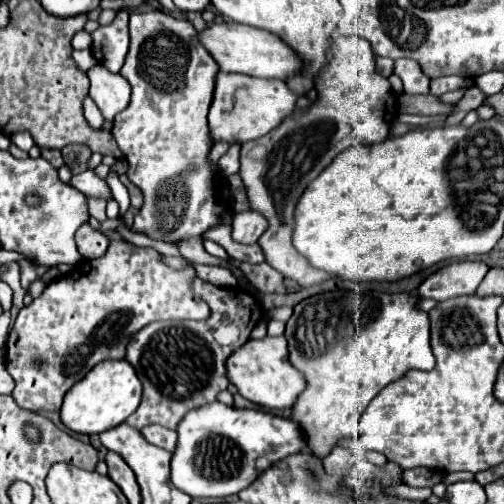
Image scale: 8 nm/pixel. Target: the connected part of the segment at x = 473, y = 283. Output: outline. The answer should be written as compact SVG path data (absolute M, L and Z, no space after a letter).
M457 261L431 273L419 285L419 297L445 301L451 297L471 295L487 275L489 267L483 261Z

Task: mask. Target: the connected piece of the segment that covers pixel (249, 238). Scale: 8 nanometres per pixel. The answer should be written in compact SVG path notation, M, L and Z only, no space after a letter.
M253 209L237 213L233 217L233 239L237 243L257 243L257 239L267 231L267 219Z

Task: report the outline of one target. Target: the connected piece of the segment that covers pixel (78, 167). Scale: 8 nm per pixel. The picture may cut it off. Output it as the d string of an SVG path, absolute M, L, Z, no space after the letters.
M67 145L61 149L63 161L71 167L73 173L83 173L87 169L87 161L91 157L91 149L87 145Z

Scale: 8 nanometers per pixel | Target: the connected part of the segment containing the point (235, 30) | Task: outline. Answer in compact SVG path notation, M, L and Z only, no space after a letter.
M215 23L207 29L197 33L199 43L207 49L207 53L215 59L219 65L219 71L227 73L243 73L243 75L255 75L255 77L275 77L275 79L289 79L295 75L303 63L301 59L279 41L273 33L265 33L263 29L255 29L241 23Z

